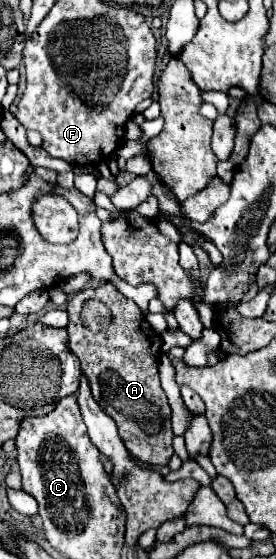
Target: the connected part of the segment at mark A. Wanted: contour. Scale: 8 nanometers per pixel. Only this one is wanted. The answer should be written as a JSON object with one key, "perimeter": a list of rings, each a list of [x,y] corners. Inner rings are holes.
{"perimeter":[[[97,284],[77,292],[67,302],[69,324],[65,326],[69,334],[69,348],[79,356],[83,374],[89,380],[91,394],[105,414],[115,414],[115,424],[119,436],[123,438],[127,450],[133,458],[153,464],[167,466],[173,456],[173,430],[171,430],[171,406],[159,382],[159,354],[161,336],[153,332],[145,314],[139,308],[127,308],[127,298],[113,288],[113,284]],[[97,298],[111,308],[113,320],[109,334],[93,334],[81,326],[81,306],[85,300]]]}

